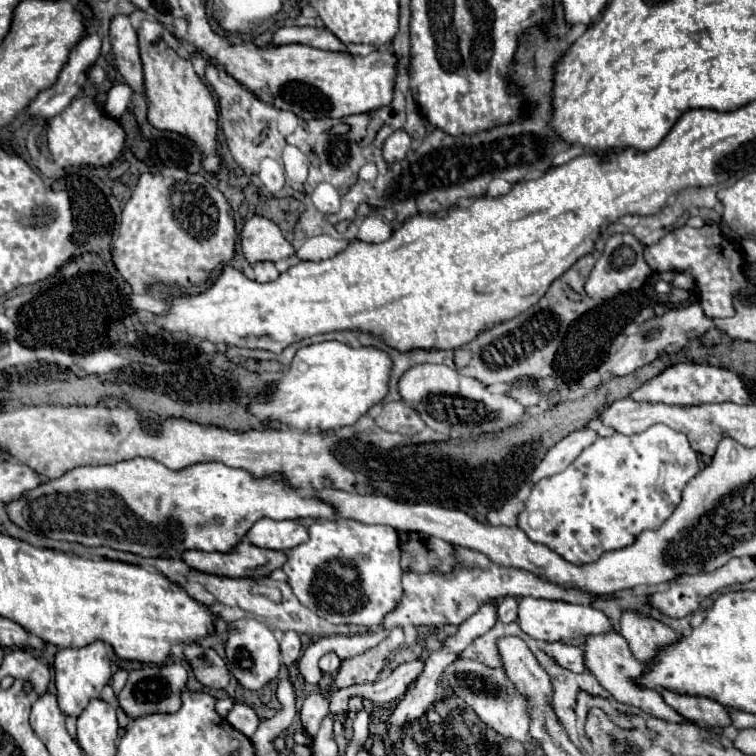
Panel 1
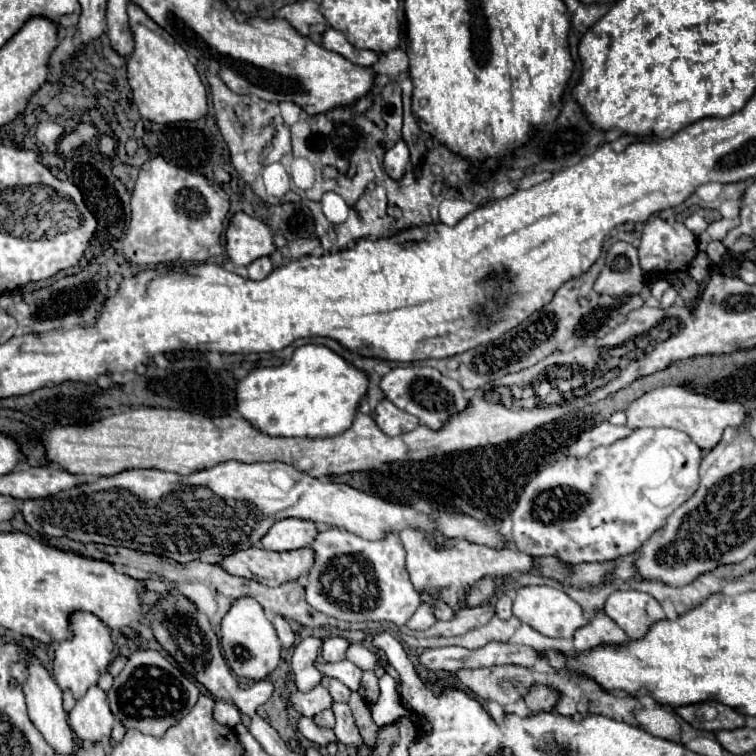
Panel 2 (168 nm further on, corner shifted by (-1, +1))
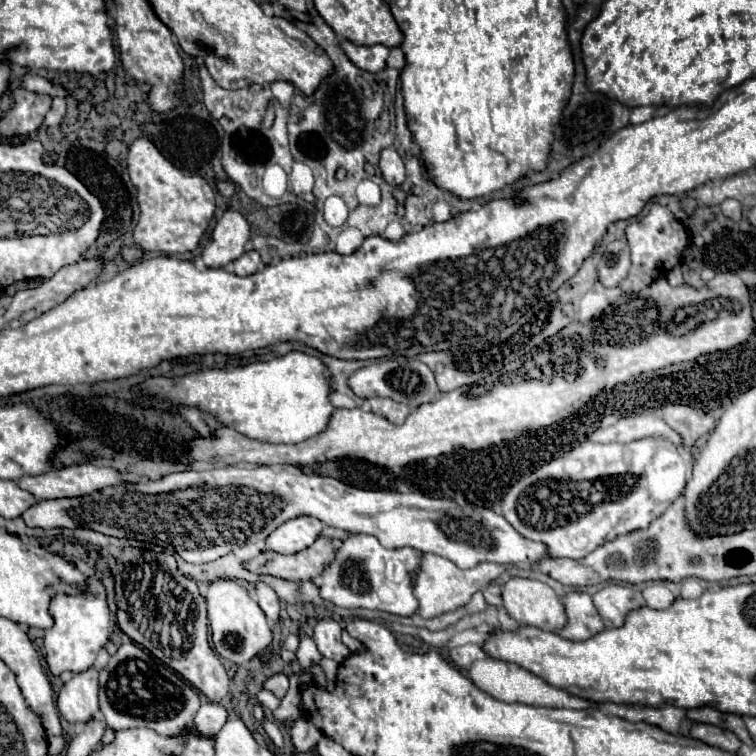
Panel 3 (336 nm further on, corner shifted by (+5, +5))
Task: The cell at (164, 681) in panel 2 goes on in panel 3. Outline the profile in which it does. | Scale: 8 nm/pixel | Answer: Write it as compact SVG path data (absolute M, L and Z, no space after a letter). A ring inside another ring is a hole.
M135 642L119 646L109 658L109 664L99 672L99 708L111 730L137 728L145 722L147 728L161 736L181 736L193 728L193 718L199 710L199 694L169 670L161 660L153 658Z

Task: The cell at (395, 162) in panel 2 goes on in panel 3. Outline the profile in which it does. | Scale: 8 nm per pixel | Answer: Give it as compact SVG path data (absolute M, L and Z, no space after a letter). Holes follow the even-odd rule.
M387 148L381 152L379 170L383 174L383 180L391 186L401 186L405 182L405 166L395 148Z

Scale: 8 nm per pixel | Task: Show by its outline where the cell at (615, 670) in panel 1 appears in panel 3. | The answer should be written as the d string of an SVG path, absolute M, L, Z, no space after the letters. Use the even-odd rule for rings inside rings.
M567 592L563 606L567 614L567 624L559 630L563 638L591 638L597 630L605 628L587 592Z

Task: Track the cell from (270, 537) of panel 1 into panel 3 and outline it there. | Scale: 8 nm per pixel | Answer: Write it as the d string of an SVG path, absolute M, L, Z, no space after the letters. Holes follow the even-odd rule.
M299 516L281 524L267 538L267 548L279 554L297 554L309 548L321 534L325 524L313 516Z

